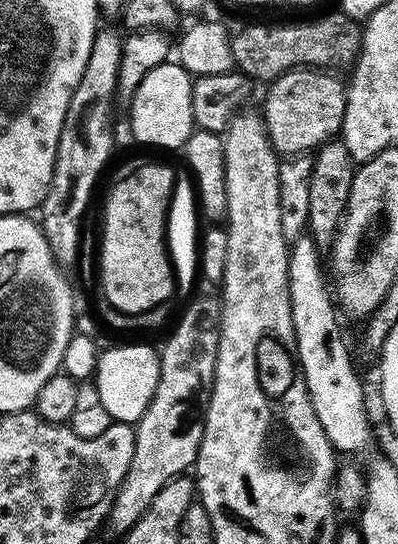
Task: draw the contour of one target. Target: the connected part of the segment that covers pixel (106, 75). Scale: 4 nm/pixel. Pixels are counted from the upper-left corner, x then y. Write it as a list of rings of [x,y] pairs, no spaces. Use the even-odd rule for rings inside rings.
[[[106,28],[99,29],[94,37],[84,76],[80,76],[80,84],[76,84],[76,92],[62,125],[52,184],[40,207],[42,235],[46,237],[46,243],[56,262],[60,262],[66,269],[70,269],[73,261],[79,259],[84,246],[79,239],[79,221],[86,192],[91,189],[92,183],[98,181],[103,168],[102,161],[112,156],[113,150],[110,149],[114,146],[114,130],[110,127],[110,121],[114,118],[113,107],[116,106],[117,72],[120,68],[123,39],[122,34],[118,35],[116,31]]]

